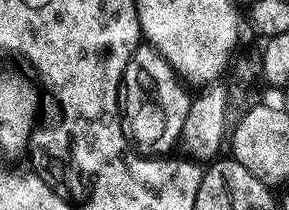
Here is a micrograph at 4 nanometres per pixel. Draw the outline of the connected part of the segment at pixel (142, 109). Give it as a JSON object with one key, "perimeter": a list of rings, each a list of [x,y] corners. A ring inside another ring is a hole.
{"perimeter":[[[142,43],[137,46],[137,49],[131,55],[131,59],[129,60],[129,62],[127,63],[127,67],[125,68],[125,79],[123,82],[123,121],[124,124],[127,126],[128,136],[131,138],[131,141],[132,141],[131,136],[133,136],[134,143],[138,145],[134,146],[136,146],[136,148],[140,150],[142,154],[145,155],[168,154],[170,150],[172,150],[169,148],[171,148],[173,144],[177,145],[178,142],[181,141],[181,133],[183,131],[184,123],[187,120],[188,112],[191,111],[191,105],[193,103],[193,97],[191,96],[191,93],[188,93],[188,91],[185,90],[185,88],[187,88],[186,82],[182,80],[182,78],[179,76],[176,70],[173,69],[171,63],[167,61],[167,59],[165,58],[165,56],[163,56],[163,54],[161,54],[161,52],[153,48],[153,46],[148,43]]]}

